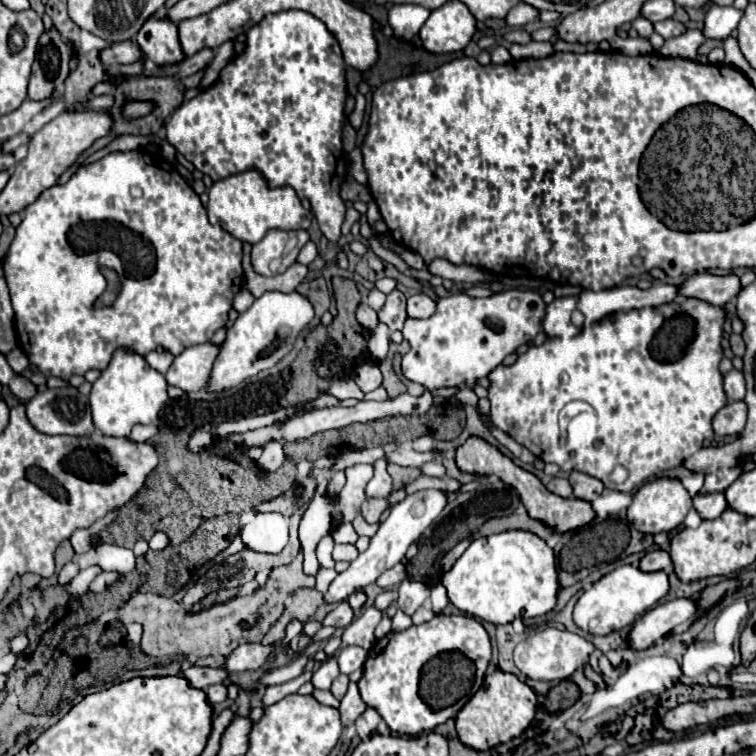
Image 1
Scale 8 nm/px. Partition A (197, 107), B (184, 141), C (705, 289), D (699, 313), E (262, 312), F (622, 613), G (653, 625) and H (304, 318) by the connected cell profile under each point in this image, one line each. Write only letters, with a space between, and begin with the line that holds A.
A B
C
D
E H
F
G

